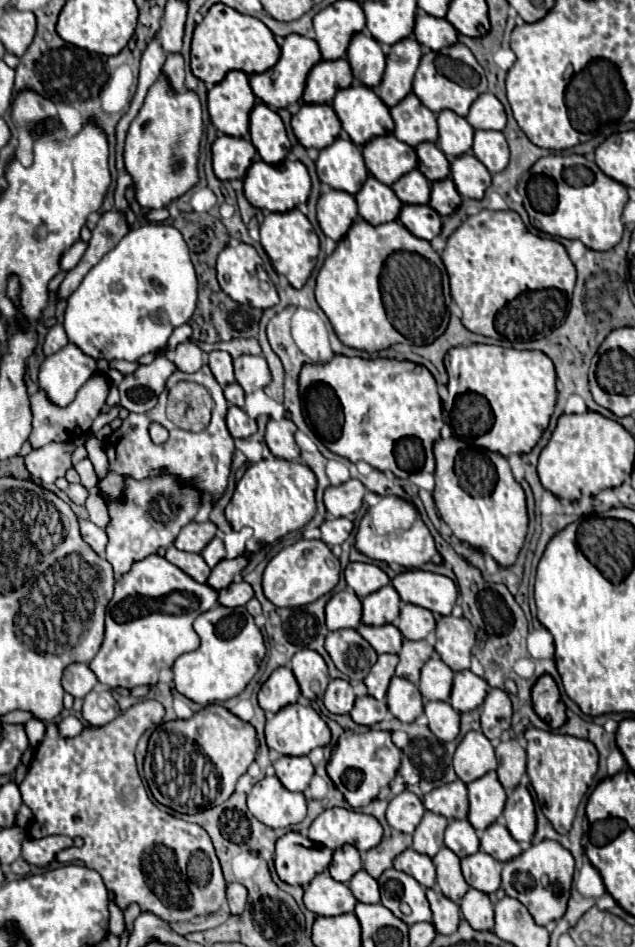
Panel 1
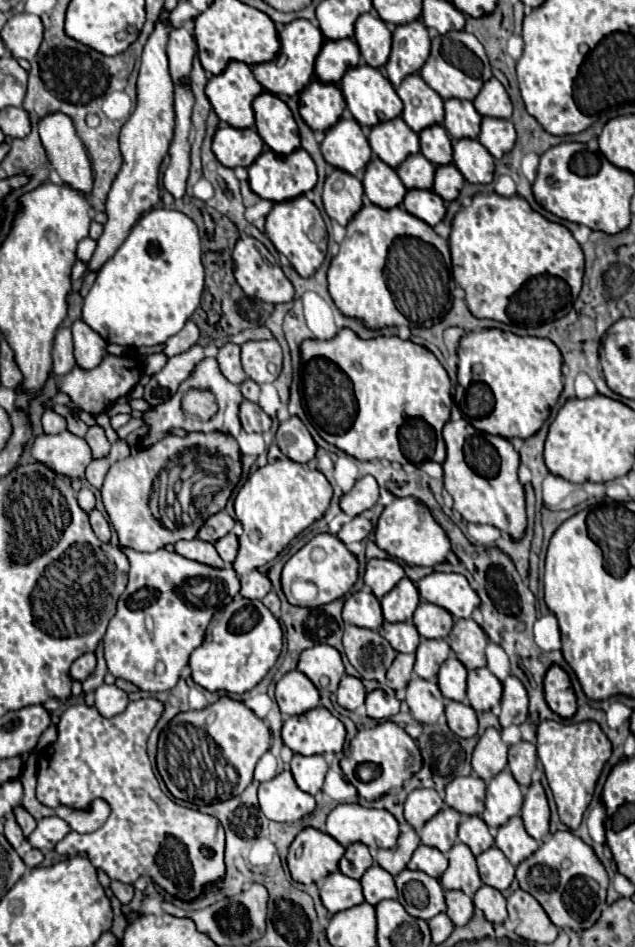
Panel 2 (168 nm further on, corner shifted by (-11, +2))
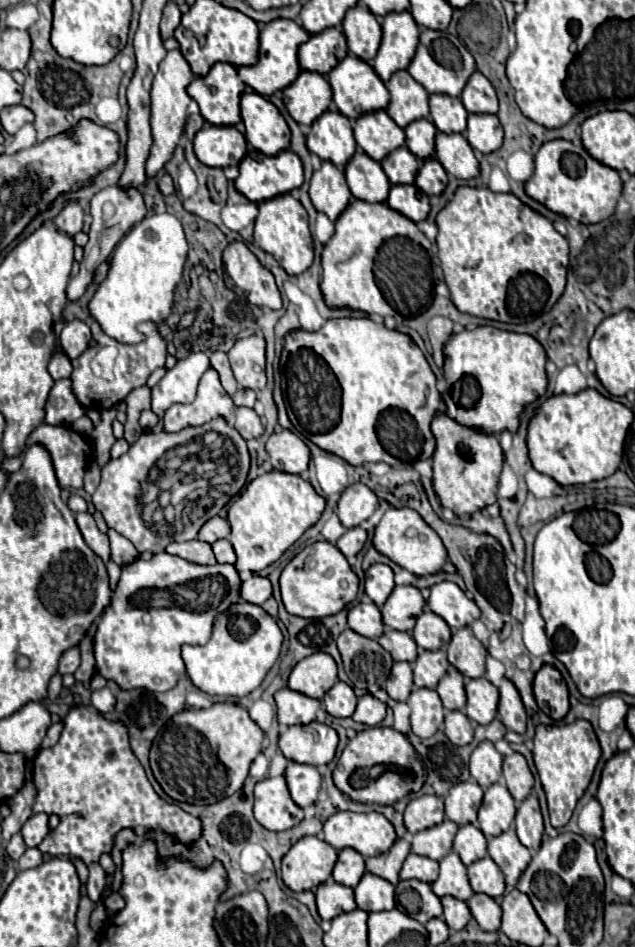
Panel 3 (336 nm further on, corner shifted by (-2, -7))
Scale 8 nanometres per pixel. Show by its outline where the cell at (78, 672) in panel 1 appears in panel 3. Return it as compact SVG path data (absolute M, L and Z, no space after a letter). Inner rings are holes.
M70 648L68 652L64 652L64 656L60 658L60 668L58 672L64 676L64 674L74 674L80 666L80 652L78 648Z

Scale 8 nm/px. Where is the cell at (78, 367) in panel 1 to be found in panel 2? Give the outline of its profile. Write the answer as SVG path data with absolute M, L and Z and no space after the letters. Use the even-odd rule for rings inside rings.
M81 319L71 325L71 333L73 333L77 365L83 367L83 369L97 367L101 363L101 359L105 357L105 353L107 353L105 339L101 339L101 335L97 335L97 331L93 331Z

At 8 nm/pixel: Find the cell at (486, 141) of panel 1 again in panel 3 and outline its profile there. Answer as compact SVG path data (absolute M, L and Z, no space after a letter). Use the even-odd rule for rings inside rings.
M468 116L466 140L470 146L482 154L490 154L502 146L504 132L496 116Z

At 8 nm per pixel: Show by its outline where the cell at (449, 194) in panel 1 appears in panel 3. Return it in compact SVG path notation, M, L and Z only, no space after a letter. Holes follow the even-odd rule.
M436 158L424 160L418 176L416 176L416 186L426 192L428 196L440 196L448 184L448 176L442 168L442 164Z

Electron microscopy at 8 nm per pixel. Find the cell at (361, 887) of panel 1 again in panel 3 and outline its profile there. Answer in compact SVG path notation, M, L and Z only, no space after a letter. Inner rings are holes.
M366 872L360 884L354 888L356 904L364 912L378 912L378 910L392 910L396 908L394 900L394 886L370 872Z

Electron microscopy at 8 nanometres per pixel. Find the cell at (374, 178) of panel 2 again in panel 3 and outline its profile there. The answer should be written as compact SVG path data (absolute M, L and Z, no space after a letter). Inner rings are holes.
M360 150L346 164L346 180L352 196L370 204L386 202L392 186L388 184L388 176L384 176L382 166Z

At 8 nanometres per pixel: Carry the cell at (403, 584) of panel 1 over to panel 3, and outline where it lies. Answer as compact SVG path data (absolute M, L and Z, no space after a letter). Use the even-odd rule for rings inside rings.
M440 582L430 588L430 596L426 600L426 606L444 618L450 628L464 628L472 624L480 610L454 582Z

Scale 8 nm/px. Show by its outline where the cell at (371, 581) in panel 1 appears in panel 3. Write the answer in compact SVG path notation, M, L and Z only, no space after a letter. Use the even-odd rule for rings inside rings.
M372 564L366 570L364 578L364 592L368 594L368 598L380 608L392 590L394 590L392 568L386 564Z

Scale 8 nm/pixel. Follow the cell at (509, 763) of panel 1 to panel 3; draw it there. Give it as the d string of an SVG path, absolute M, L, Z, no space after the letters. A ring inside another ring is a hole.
M518 752L504 758L502 776L506 780L506 788L510 790L510 794L512 794L512 798L516 802L524 800L524 796L528 796L528 792L534 786L534 776L532 776L532 772L528 768L528 762Z

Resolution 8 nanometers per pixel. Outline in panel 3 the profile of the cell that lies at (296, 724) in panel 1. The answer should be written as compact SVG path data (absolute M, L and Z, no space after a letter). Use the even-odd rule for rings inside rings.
M310 722L306 726L288 726L278 740L278 748L288 760L312 766L332 762L336 746L336 730L320 722Z

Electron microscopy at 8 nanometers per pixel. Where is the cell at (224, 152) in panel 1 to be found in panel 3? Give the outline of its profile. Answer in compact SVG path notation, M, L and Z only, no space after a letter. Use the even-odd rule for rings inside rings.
M206 126L194 138L198 160L212 168L238 166L246 156L246 138L232 126Z

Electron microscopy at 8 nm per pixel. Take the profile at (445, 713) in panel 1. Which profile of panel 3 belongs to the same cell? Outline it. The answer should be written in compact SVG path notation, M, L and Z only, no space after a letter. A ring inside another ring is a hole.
M454 710L454 712L446 712L444 734L448 736L448 740L454 746L466 746L466 744L472 742L474 730L470 726L468 716L464 712L460 712L460 710Z

